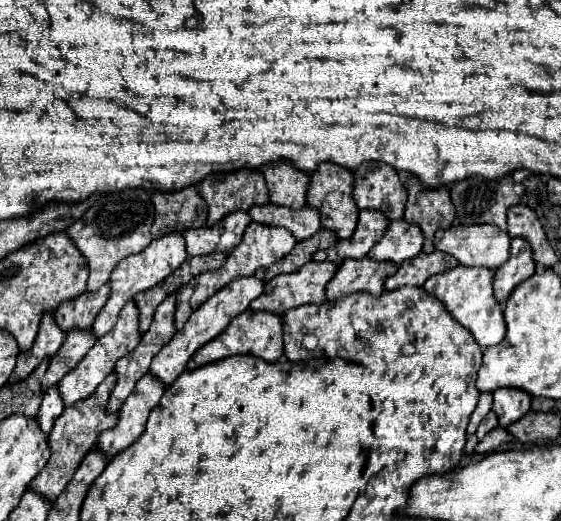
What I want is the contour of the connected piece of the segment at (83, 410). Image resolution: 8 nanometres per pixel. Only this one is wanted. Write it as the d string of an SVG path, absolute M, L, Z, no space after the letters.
M111 373L97 387L97 391L91 397L75 403L73 407L65 407L65 411L57 417L57 421L55 421L51 433L49 433L51 457L49 457L47 465L43 467L43 471L29 485L29 489L39 493L41 497L45 497L45 501L53 503L55 497L59 497L65 491L67 483L71 481L71 477L77 471L77 467L83 461L83 457L95 447L101 431L111 429L117 423L117 413L115 415L107 415L107 411L105 411L105 405L107 405L107 399L109 399L113 387L115 387L115 373Z

